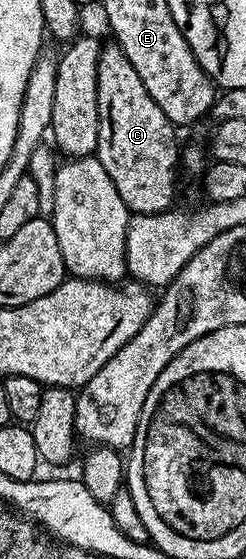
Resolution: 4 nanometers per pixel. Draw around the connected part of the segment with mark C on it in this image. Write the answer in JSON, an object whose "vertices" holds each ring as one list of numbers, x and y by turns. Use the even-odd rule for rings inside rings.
{"vertices":[[104,44,99,50,97,59,97,111,99,112,99,134,94,156,98,157,101,167,109,171,109,179,113,179,113,187,117,187,117,195,127,204,128,210,135,215,154,215,166,213,172,208,171,200,175,197,175,168,181,165,181,149,175,146,176,126,157,107,153,95,145,91,145,83,141,83,141,75,137,75,137,67,129,63,129,55,119,45]]}

